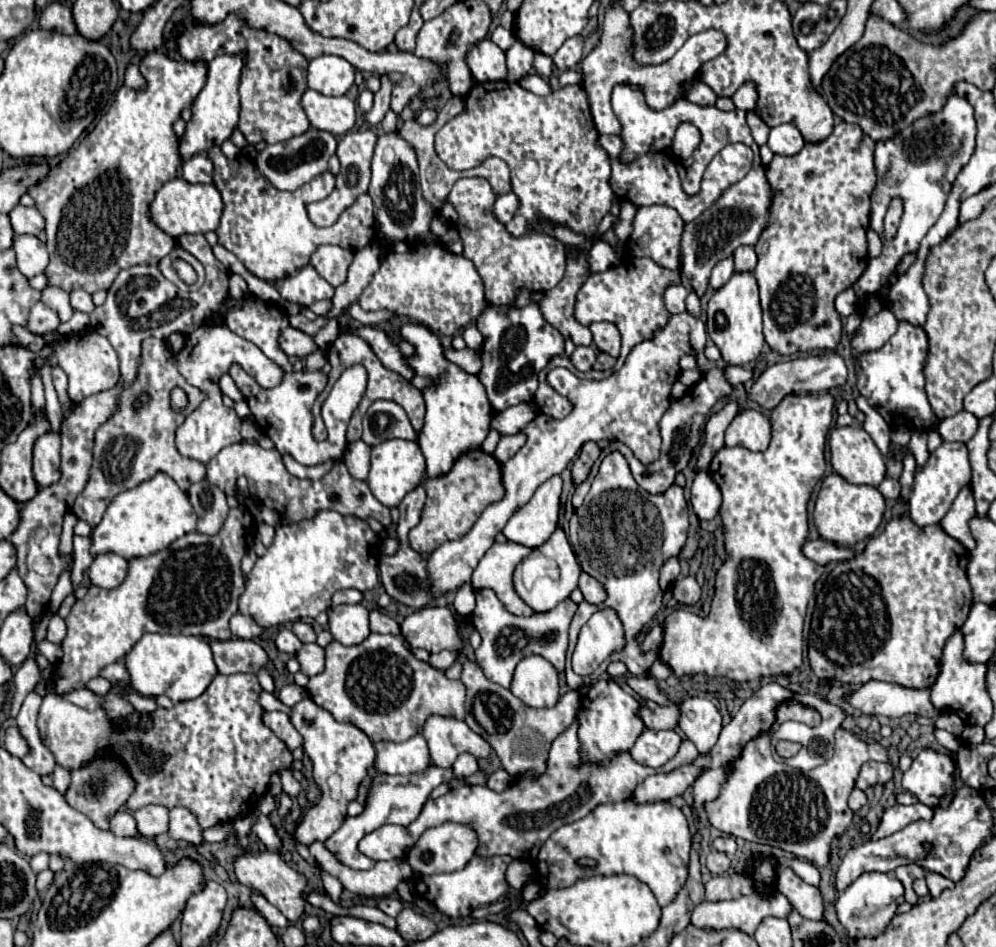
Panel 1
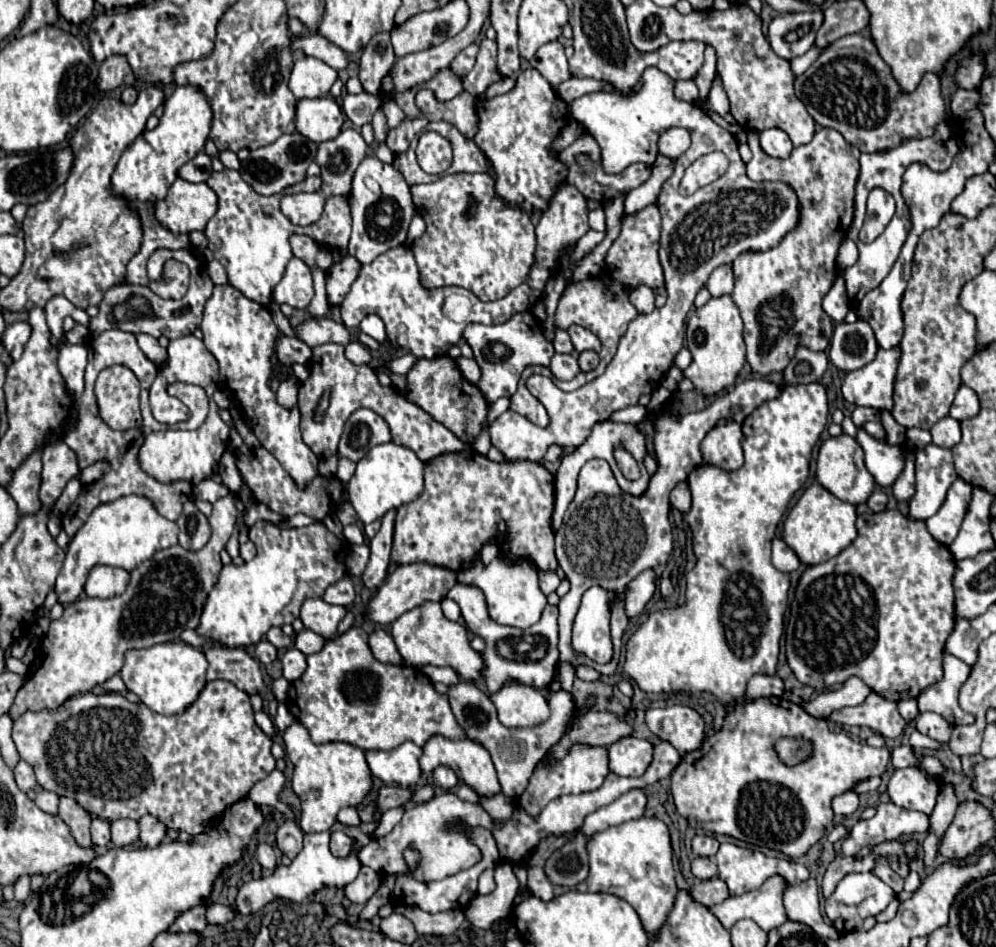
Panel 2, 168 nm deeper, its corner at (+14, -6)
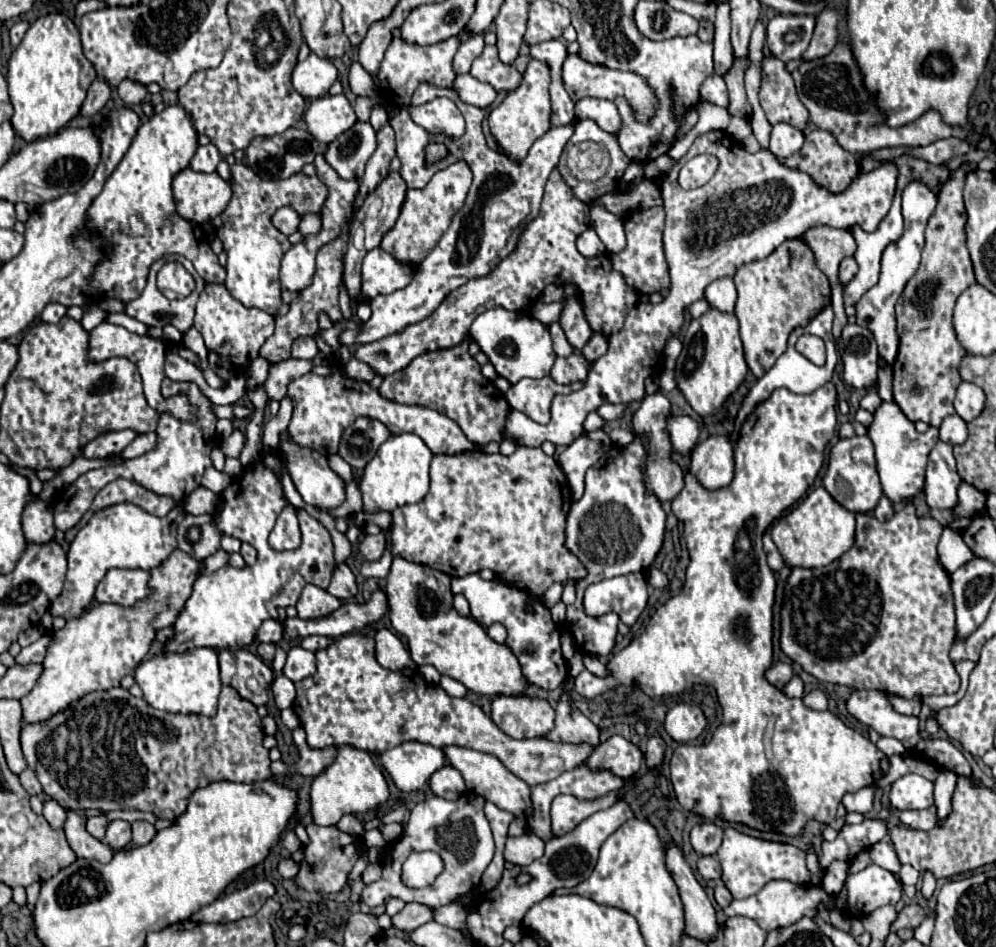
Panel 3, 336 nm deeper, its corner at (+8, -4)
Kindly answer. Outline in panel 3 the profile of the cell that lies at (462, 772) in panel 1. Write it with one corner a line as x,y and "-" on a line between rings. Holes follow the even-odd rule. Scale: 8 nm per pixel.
445,765
445,767
437,769
437,771
431,775
429,787
431,787
431,791
433,791
437,797
443,797
443,799
449,799
449,801
459,799
459,797
467,791
461,773
459,773
455,767
451,767
451,765

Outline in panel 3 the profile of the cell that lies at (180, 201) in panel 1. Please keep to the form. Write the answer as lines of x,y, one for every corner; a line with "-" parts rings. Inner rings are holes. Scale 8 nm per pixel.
189,167
173,179
179,217
203,225
221,215
231,199
231,187
217,173
195,173

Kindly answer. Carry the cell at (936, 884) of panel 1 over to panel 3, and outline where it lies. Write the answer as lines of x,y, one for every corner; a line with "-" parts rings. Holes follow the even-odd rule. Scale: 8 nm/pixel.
911,865
901,867
901,883
903,885
915,885
919,879
919,871
915,871

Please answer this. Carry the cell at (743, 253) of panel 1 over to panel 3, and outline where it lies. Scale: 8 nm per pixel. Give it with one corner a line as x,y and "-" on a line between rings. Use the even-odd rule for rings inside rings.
721,277
721,279
715,279
713,283
709,283
705,289
705,299
709,301
711,307
731,313
735,309
735,301
737,301
737,289
735,289
733,279

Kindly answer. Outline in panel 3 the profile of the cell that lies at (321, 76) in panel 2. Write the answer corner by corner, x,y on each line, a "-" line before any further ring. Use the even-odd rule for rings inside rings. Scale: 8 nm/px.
311,53
305,61
297,63
293,71
293,87
305,99
317,99
329,93
329,87
337,81
337,67
315,53

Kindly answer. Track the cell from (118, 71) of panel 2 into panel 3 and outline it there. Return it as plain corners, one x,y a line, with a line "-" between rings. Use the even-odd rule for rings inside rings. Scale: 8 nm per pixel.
97,77
91,83
91,89
89,89
87,99
83,103
83,109
81,109
81,115
89,115
89,117
97,115
105,107
105,103
109,101
111,93
113,93
113,87
107,83
107,79

